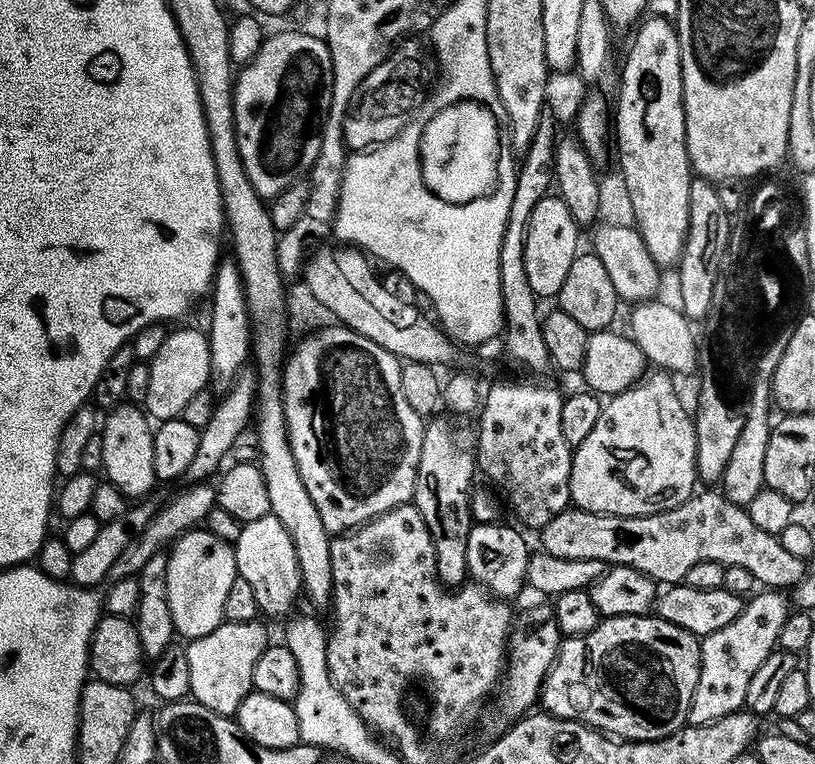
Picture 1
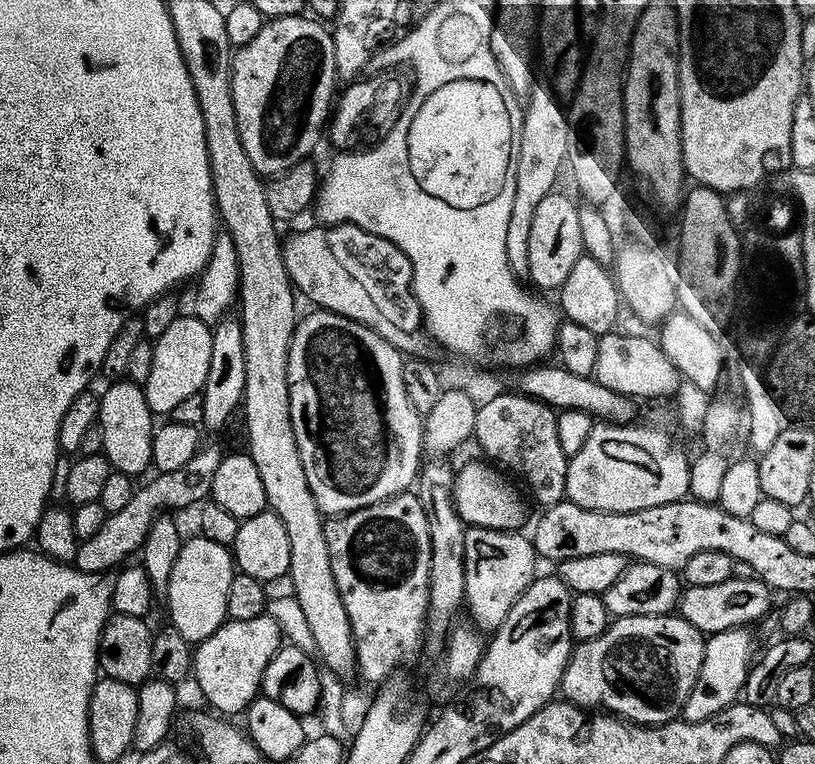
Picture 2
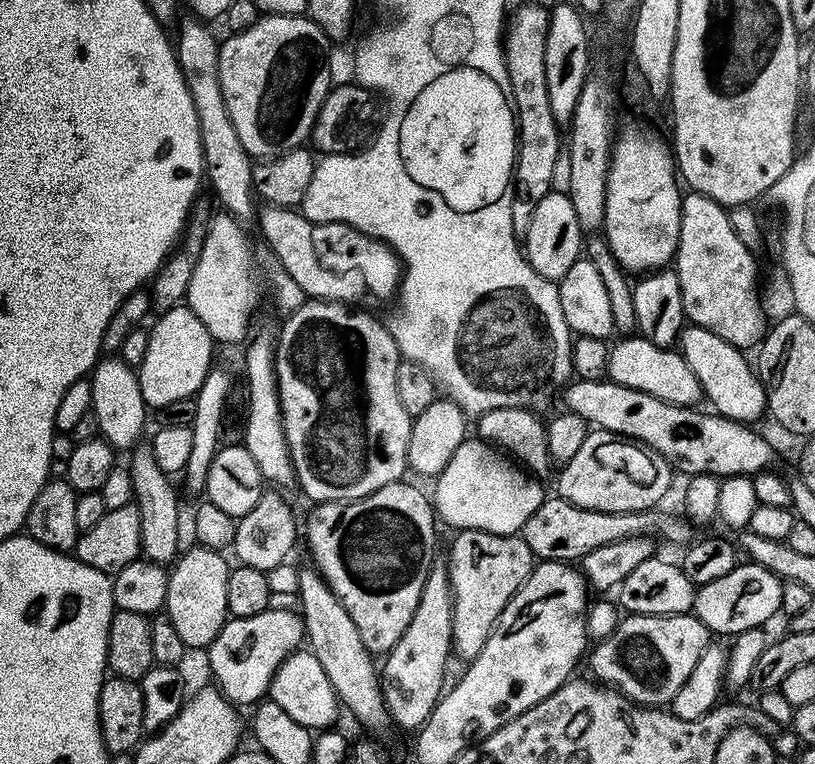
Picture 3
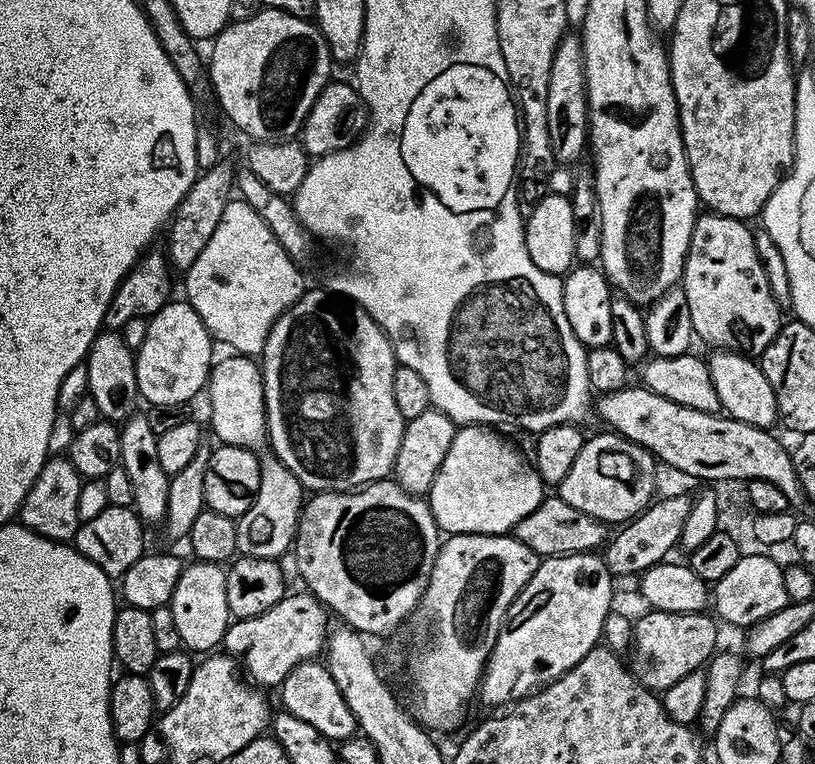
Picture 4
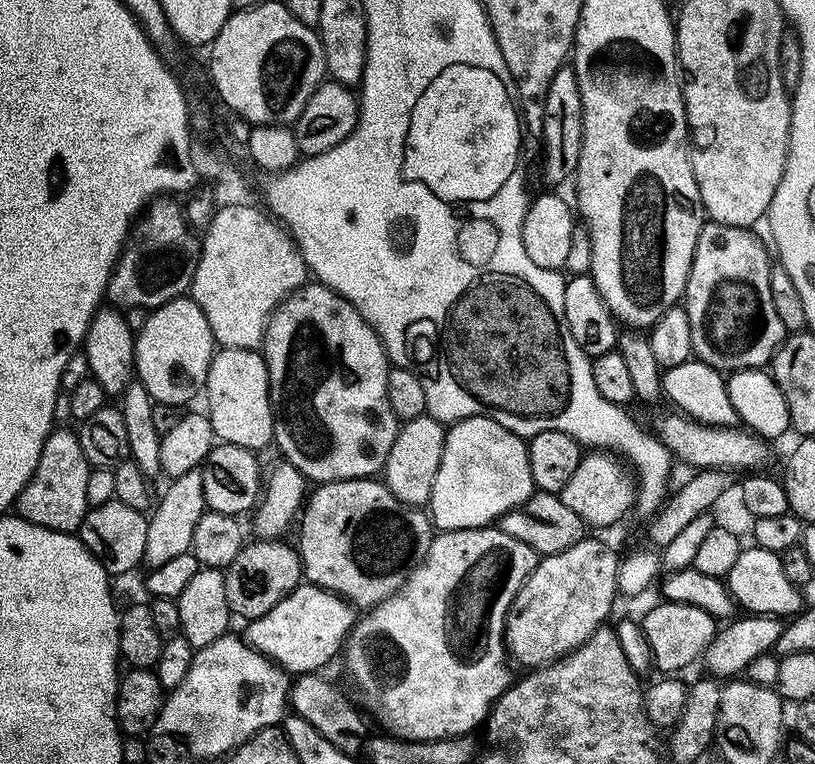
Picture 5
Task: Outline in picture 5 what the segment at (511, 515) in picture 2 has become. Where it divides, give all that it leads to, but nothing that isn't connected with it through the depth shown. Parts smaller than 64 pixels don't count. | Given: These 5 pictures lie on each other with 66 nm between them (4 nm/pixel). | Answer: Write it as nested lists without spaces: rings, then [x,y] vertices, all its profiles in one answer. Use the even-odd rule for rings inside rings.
[[[466,416],[444,433],[444,449],[432,487],[430,519],[437,529],[446,532],[487,528],[511,508],[525,504],[535,488],[525,437],[494,422],[492,416]]]

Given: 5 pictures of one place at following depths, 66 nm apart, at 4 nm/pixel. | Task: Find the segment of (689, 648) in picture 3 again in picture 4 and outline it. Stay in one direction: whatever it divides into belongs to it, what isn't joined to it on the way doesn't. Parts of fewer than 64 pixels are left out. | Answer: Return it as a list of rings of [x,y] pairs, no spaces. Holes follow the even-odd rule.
[[[645,611],[645,616],[635,621],[630,641],[630,671],[637,682],[649,692],[663,694],[678,678],[699,672],[717,651],[717,621],[704,612]]]

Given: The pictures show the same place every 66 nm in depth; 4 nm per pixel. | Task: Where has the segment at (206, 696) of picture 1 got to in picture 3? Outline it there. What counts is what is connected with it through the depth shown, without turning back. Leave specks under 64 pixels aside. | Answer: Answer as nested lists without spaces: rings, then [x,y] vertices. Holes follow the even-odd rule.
[[[267,607],[253,616],[238,616],[225,620],[214,642],[208,645],[208,668],[215,687],[230,703],[255,705],[269,695],[271,680],[287,656],[305,643],[303,619],[293,609]]]

